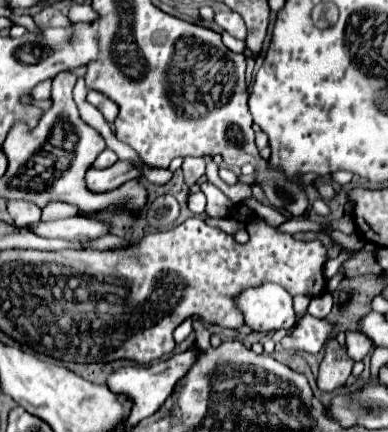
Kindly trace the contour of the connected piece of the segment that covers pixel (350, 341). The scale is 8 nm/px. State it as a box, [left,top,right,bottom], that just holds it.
[345,330,371,362]

